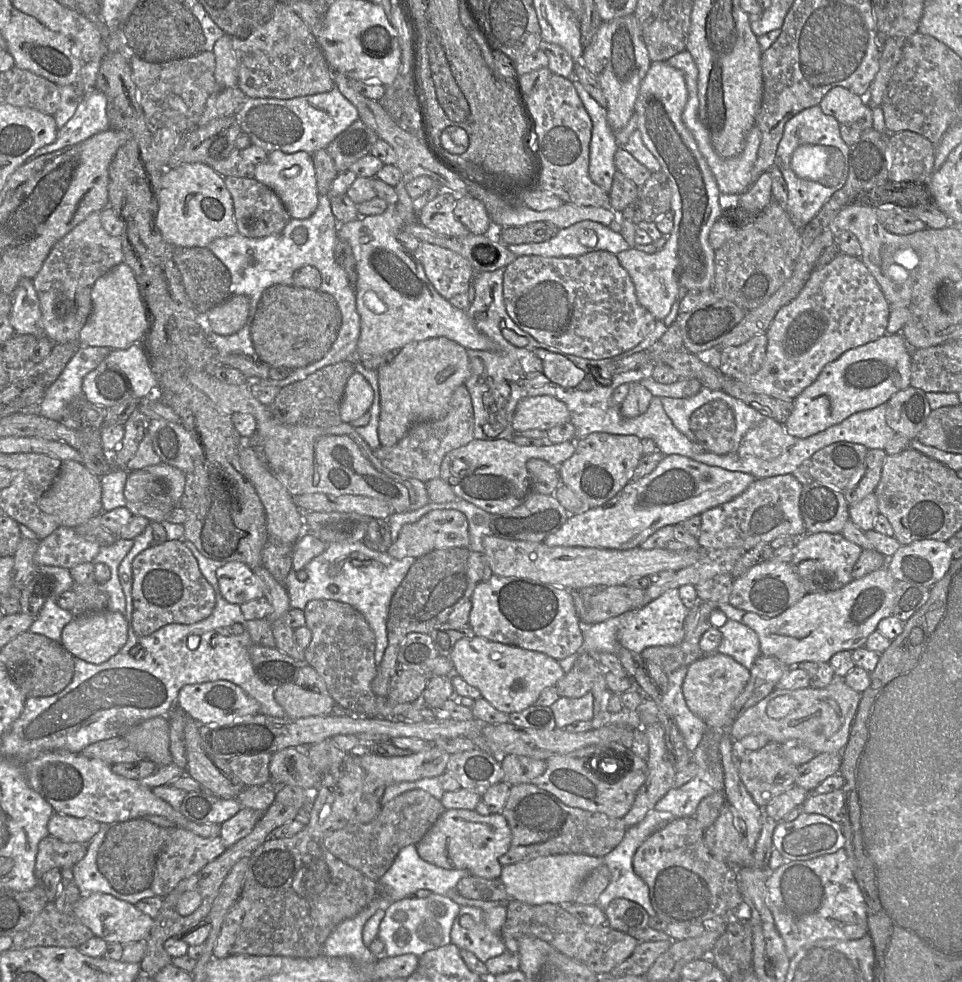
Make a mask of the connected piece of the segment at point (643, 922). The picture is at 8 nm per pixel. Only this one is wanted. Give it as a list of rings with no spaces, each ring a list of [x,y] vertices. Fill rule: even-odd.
[[[625,898],[613,899],[604,913],[608,926],[623,933],[642,930],[649,925],[647,911],[640,904]]]

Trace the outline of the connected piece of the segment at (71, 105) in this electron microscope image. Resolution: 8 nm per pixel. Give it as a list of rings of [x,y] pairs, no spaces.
[[[73,85],[59,86],[59,91],[61,97],[60,104],[58,110],[53,115],[59,129],[57,137],[54,142],[39,148],[29,157],[28,161],[38,156],[73,146],[93,135],[110,129],[110,122],[106,112],[107,99],[101,91],[94,89],[83,95]]]

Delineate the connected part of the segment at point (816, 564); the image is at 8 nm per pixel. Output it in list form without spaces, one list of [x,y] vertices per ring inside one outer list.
[[[808,533],[796,540],[790,562],[808,593],[825,593],[841,589],[853,580],[852,570],[862,548],[847,540],[842,533]]]

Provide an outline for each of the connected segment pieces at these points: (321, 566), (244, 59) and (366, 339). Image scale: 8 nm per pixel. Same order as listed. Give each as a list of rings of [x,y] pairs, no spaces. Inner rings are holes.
[[[362,541],[329,543],[322,554],[305,566],[308,574],[305,581],[297,578],[297,571],[292,567],[285,580],[291,608],[304,610],[307,603],[314,599],[336,600],[354,607],[365,617],[375,634],[375,663],[379,667],[388,644],[387,619],[391,599],[415,560],[414,557],[395,559],[387,552],[370,549]],[[335,562],[341,563],[340,571],[335,576],[329,576],[329,568]]]
[[[277,2],[272,18],[248,37],[232,37],[238,63],[238,87],[247,98],[291,99],[329,92],[335,87],[329,66],[311,28],[288,3]]]
[[[389,204],[379,215],[360,216],[351,222],[339,224],[338,239],[346,240],[356,261],[357,281],[354,286],[356,308],[360,316],[360,337],[356,349],[356,362],[362,362],[364,357],[383,355],[399,351],[405,345],[429,338],[445,337],[466,349],[493,351],[496,344],[480,332],[466,311],[451,305],[443,298],[427,278],[422,264],[397,239],[397,233],[404,227],[395,204]]]

